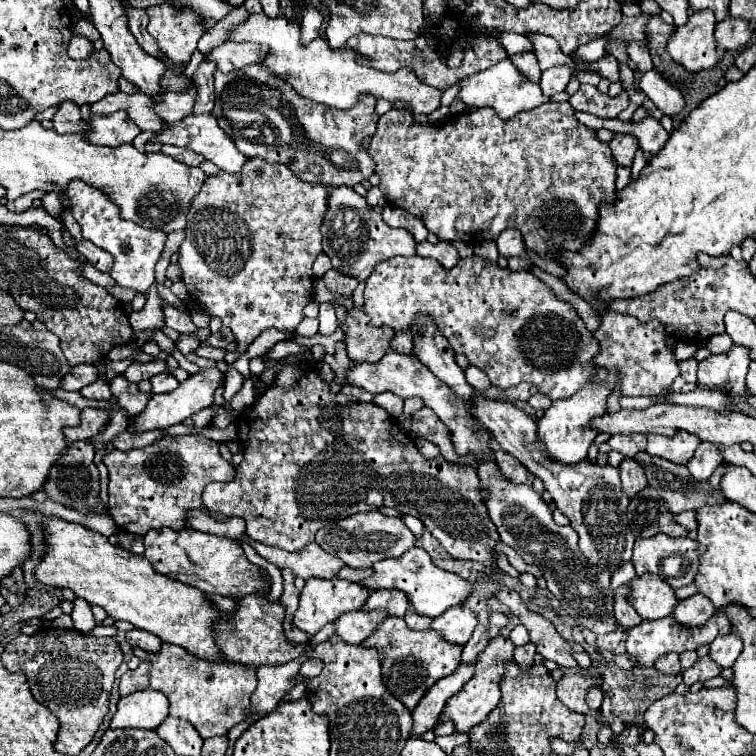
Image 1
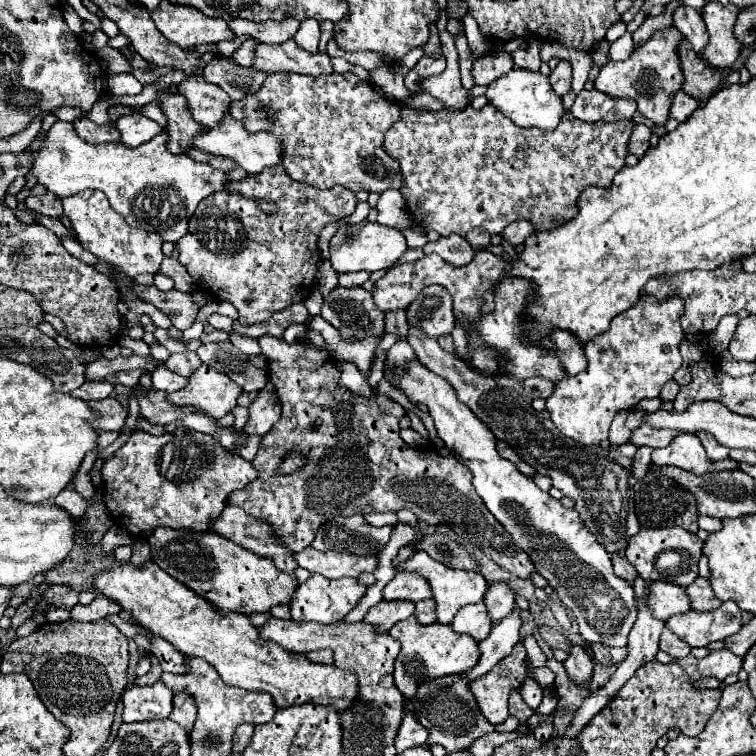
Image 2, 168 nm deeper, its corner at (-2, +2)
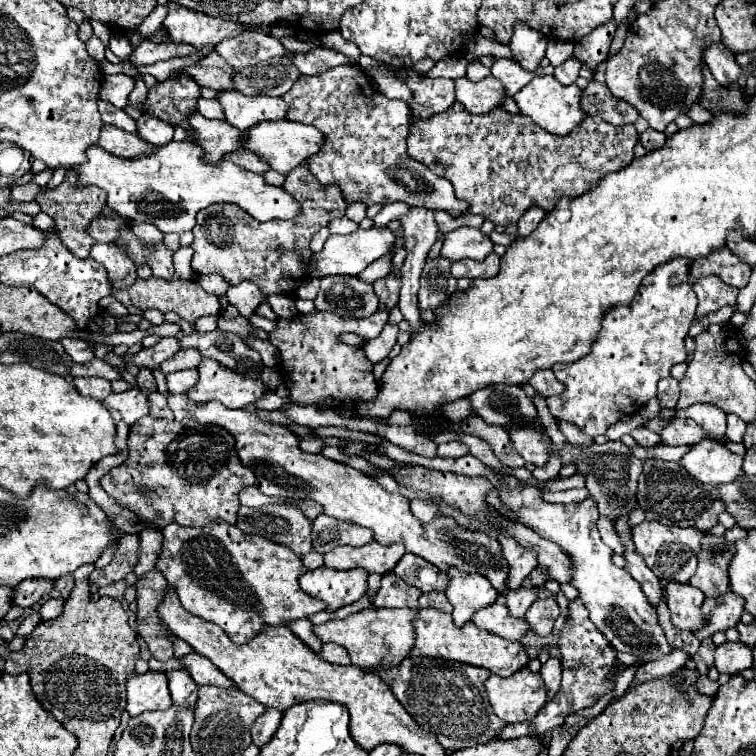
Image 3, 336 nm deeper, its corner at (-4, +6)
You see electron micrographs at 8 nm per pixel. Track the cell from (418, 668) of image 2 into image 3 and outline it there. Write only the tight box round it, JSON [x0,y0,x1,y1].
[410,608,528,676]

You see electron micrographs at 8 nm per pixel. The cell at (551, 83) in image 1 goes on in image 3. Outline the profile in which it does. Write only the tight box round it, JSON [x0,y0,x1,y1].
[554,58,582,86]

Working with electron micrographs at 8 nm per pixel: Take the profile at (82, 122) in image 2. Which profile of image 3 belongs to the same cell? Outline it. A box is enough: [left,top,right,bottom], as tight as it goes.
[98,126,154,158]

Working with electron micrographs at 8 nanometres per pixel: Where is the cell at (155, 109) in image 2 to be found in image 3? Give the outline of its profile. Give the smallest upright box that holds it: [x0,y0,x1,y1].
[129,77,148,110]

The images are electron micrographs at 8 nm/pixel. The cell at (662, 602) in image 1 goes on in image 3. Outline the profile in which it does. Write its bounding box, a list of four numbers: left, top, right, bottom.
[664,582,706,630]

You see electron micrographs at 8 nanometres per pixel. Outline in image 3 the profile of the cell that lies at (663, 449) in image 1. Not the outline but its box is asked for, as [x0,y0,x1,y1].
[678,440,742,486]

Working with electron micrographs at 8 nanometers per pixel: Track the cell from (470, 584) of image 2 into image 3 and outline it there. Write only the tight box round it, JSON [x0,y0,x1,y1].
[446,568,498,626]

